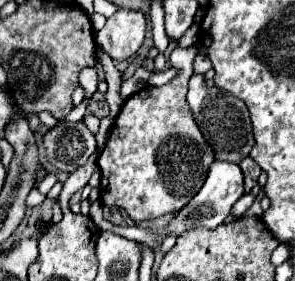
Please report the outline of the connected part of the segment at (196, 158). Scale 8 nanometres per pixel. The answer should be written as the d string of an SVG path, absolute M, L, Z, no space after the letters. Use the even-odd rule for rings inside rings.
M175 48L169 56L169 62L177 72L177 76L159 88L145 86L137 94L133 94L121 108L119 116L115 118L113 132L109 136L109 144L99 154L99 168L101 168L101 204L109 208L121 208L129 214L133 222L145 222L169 212L181 210L203 186L209 166L215 160L213 150L203 138L199 126L193 120L193 114L187 106L187 82L193 76L193 60L197 56L197 48Z

